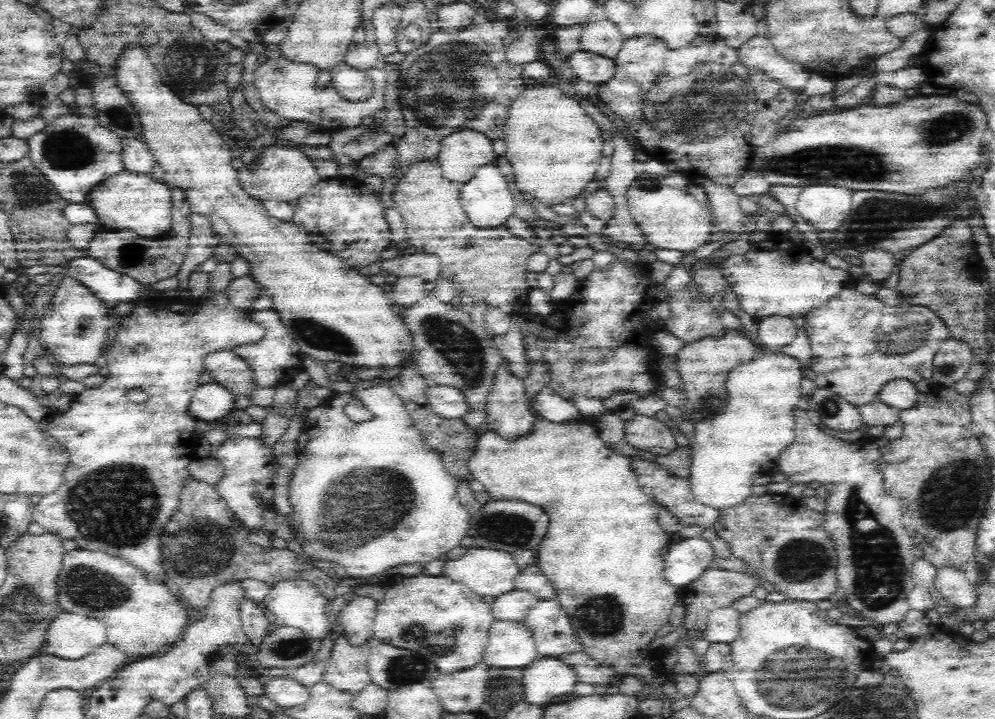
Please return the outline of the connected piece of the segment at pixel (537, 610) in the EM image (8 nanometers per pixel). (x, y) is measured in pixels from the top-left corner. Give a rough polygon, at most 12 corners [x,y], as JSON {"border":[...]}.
{"border":[[539,598],[524,623],[536,661],[580,648],[556,598]]}

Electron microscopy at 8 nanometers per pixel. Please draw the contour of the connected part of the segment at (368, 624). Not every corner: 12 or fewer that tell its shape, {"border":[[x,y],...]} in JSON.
{"border":[[355,596],[339,612],[343,635],[360,646],[373,637],[377,602]]}

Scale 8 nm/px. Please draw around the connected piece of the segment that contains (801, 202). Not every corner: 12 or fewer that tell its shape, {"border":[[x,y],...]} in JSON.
{"border":[[803,187],[795,209],[820,230],[836,230],[852,190]]}

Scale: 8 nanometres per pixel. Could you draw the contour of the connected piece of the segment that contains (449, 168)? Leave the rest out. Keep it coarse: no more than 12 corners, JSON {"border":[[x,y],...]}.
{"border":[[453,130],[437,158],[443,177],[466,184],[496,156],[480,132]]}

